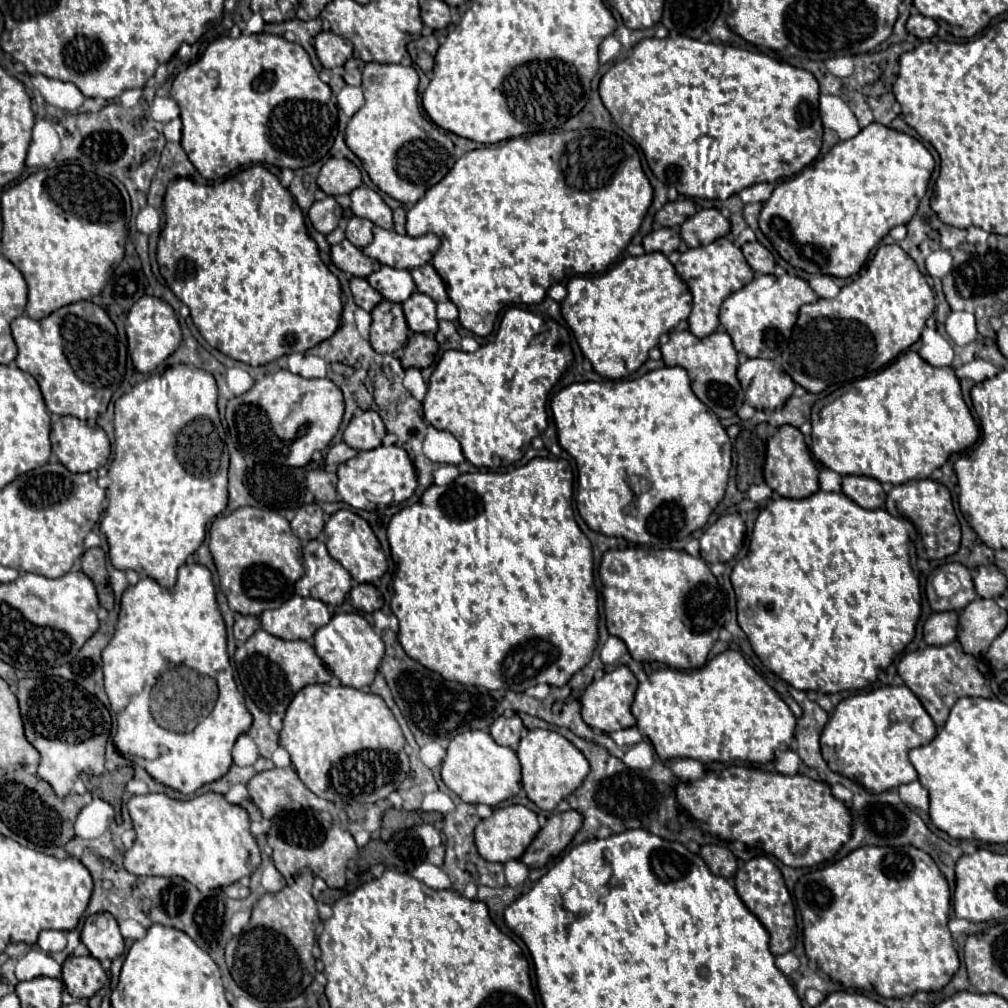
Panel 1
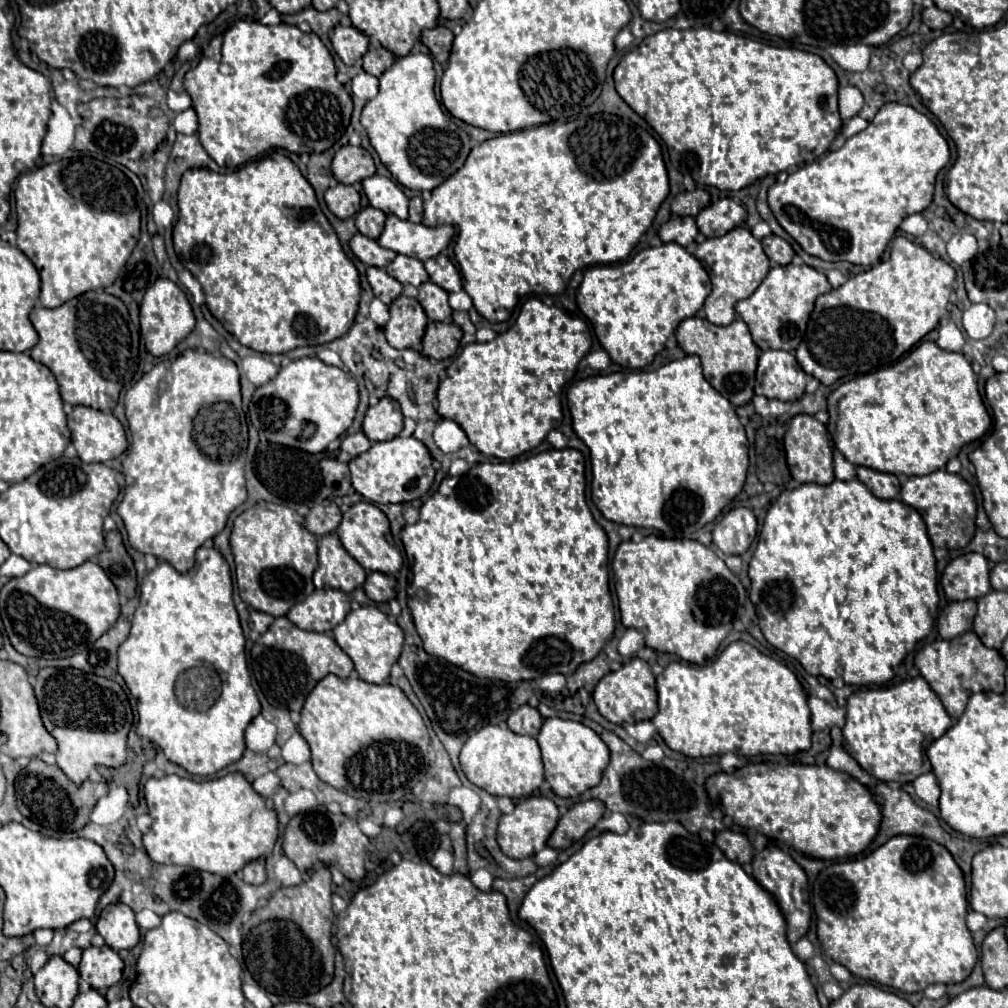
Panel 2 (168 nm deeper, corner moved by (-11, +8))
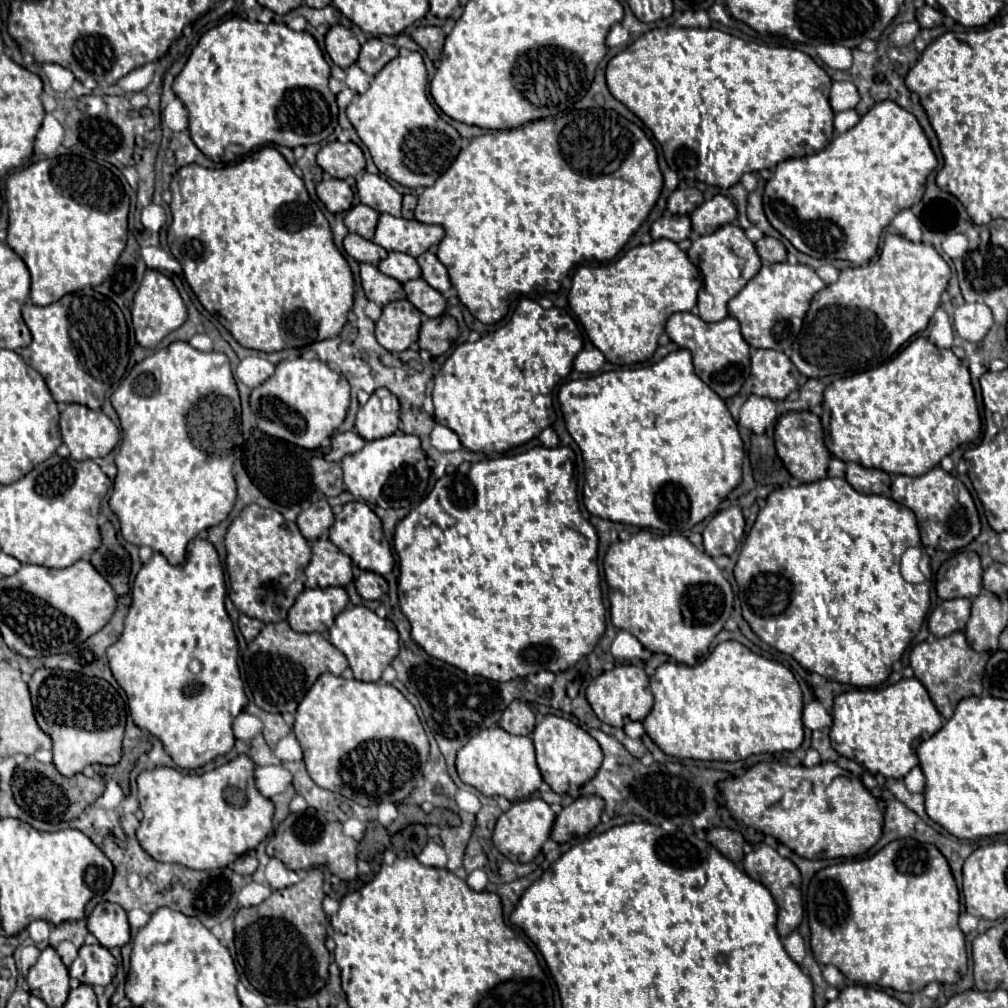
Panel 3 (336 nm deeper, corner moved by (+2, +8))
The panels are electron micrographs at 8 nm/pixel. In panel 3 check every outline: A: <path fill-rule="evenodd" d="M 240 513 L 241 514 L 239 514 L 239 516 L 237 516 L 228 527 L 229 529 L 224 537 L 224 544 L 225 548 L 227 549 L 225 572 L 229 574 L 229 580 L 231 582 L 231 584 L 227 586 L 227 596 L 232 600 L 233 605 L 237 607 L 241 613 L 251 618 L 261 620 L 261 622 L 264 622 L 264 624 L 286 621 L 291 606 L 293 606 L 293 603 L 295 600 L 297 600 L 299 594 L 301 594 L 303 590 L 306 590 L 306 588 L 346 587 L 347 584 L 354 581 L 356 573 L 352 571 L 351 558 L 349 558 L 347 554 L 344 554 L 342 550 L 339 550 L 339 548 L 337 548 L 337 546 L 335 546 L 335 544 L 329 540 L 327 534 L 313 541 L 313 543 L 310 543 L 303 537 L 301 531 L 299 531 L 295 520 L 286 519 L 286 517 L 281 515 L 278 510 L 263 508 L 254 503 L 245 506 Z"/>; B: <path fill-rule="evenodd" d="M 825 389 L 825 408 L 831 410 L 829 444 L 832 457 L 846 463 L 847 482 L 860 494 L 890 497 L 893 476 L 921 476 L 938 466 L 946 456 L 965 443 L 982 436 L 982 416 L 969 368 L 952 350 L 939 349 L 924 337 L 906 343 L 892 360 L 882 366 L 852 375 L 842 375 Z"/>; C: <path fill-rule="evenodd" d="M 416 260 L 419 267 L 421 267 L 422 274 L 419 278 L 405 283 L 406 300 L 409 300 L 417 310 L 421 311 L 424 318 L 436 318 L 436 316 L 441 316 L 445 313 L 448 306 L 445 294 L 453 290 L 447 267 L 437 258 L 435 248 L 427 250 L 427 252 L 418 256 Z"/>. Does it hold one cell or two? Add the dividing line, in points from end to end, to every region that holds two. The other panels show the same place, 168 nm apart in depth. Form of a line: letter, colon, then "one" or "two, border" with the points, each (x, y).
A: two, border (310, 543), (311, 556), (304, 570), (304, 585), (306, 587)
B: two, border (846, 463), (852, 461), (866, 466), (873, 466), (887, 471), (892, 476)
C: two, border (419, 277), (422, 277), (444, 294)

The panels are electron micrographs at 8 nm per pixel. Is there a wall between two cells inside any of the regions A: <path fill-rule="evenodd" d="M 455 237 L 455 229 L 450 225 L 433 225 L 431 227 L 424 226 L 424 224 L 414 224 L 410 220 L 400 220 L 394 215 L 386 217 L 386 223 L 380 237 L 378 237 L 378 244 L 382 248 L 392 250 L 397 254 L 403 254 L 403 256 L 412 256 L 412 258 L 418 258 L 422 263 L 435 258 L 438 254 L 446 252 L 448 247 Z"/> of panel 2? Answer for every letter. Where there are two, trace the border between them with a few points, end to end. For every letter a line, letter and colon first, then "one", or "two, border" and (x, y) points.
A: one

